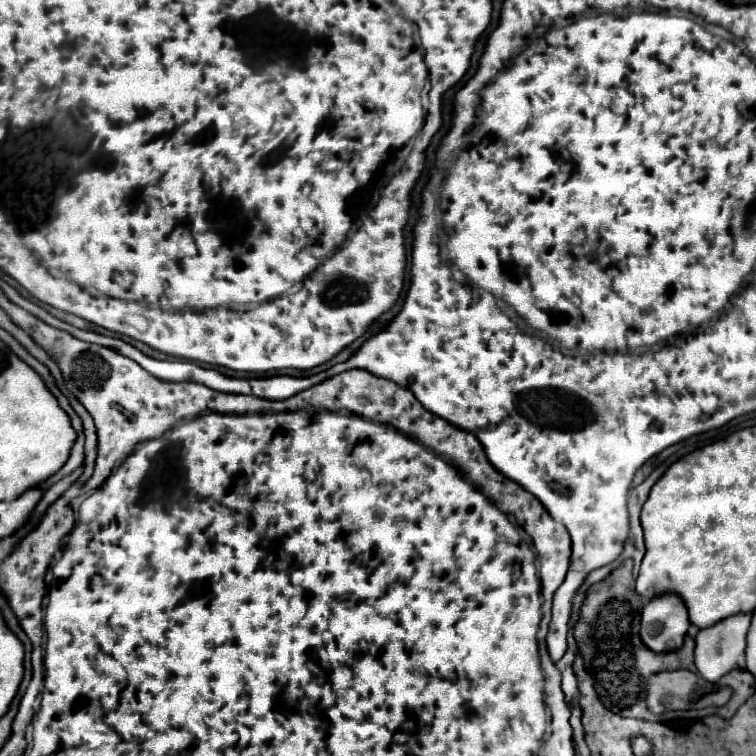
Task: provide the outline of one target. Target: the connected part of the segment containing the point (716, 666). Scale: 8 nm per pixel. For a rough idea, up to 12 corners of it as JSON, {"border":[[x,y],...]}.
{"border":[[750,614],[698,632],[694,662],[708,682],[744,666]]}

